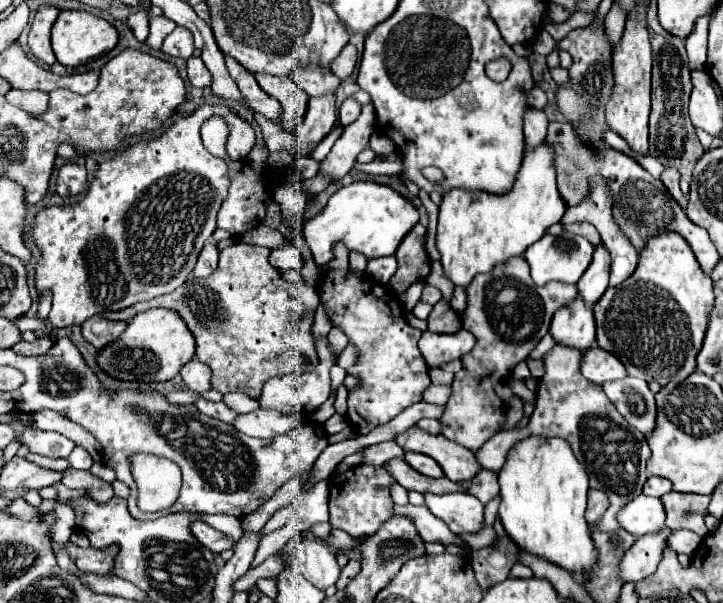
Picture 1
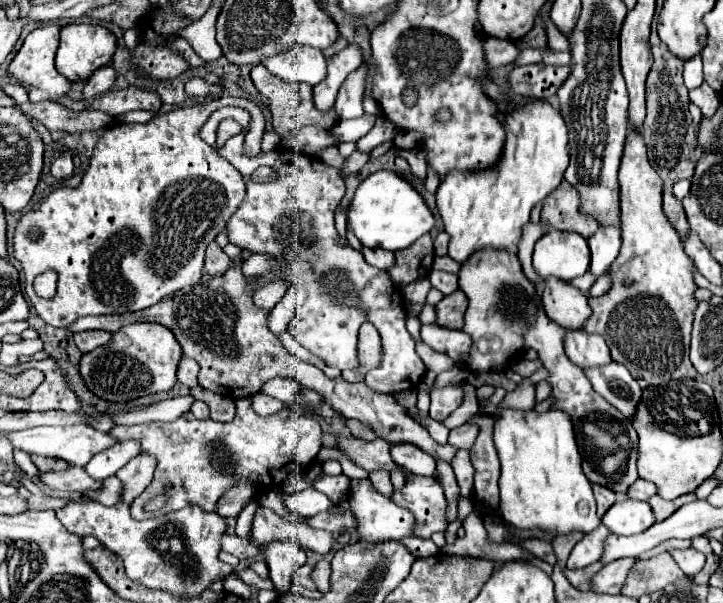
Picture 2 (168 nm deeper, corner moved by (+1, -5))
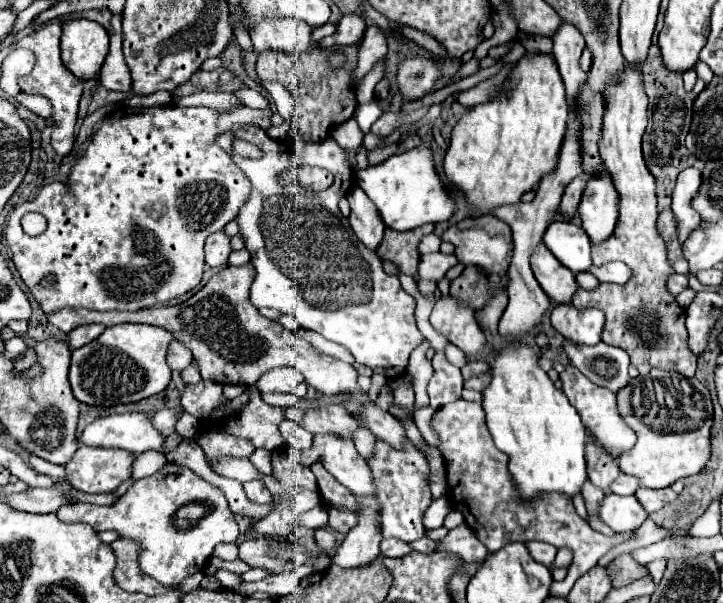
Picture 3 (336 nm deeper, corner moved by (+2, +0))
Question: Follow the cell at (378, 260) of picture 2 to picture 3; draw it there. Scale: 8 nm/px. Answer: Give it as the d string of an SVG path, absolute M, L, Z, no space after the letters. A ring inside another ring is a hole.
M354 187L348 195L352 213L350 213L350 225L354 235L360 239L360 243L364 243L368 249L376 251L376 247L380 247L382 239L384 239L384 223L376 211L376 207L368 201L368 197L364 195L364 191L360 187Z

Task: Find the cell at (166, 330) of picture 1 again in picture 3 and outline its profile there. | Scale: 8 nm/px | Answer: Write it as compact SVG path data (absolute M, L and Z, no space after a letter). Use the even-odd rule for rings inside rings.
M122 323L108 327L98 339L72 351L70 385L74 397L86 405L112 407L164 391L170 383L170 367L164 359L164 351L168 351L172 339L170 331L156 325Z

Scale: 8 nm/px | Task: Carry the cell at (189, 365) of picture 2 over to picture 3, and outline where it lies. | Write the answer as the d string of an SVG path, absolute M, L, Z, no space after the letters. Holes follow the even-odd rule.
M174 339L174 341L170 343L170 347L168 347L166 361L168 361L170 369L174 369L174 371L184 371L184 369L192 363L192 353L190 353L182 343L178 343L178 341Z

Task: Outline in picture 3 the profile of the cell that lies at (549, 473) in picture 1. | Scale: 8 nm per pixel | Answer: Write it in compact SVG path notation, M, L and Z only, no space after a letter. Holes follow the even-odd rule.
M516 341L498 351L492 363L492 381L482 395L488 431L496 447L508 455L508 471L520 501L530 503L542 493L578 495L588 479L584 459L586 431L568 397L538 367L532 347Z

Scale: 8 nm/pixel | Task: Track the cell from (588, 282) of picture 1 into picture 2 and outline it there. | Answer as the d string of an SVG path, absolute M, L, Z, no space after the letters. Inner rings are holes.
M599 226L595 234L587 238L591 248L591 272L601 276L613 264L621 248L621 230L615 226Z

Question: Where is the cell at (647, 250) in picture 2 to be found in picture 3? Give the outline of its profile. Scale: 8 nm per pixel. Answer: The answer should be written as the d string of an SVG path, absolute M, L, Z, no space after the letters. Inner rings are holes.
M626 65L620 83L610 85L604 95L608 99L608 109L602 125L600 157L604 159L604 165L618 193L620 223L612 239L592 247L592 261L596 267L606 265L608 261L624 261L634 275L626 285L600 283L596 291L580 289L576 291L572 305L576 309L596 307L604 311L606 325L602 331L602 341L628 351L630 363L640 371L640 375L648 375L650 369L658 367L664 371L676 371L684 377L694 377L696 357L688 349L684 309L676 303L676 297L668 291L666 285L676 271L668 259L666 241L656 227L656 181L652 179L652 173L648 171L642 157L648 97L644 93L640 71L634 65Z

